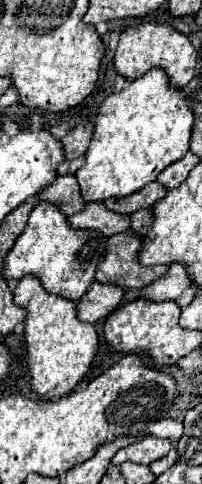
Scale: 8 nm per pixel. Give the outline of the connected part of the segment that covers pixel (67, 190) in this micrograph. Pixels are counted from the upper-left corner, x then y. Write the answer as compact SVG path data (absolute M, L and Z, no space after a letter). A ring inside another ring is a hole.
M60 175L48 189L38 193L38 199L42 201L52 201L60 209L64 209L66 215L76 215L86 209L86 201L82 197L78 179L74 175Z

